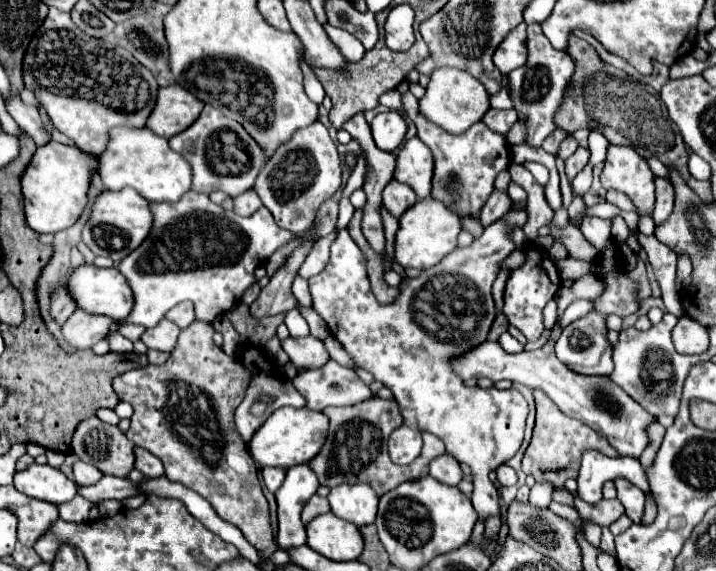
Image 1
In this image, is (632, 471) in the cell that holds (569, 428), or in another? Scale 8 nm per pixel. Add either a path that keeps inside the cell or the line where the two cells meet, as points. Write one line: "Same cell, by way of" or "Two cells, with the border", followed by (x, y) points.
Two cells, with the border (576, 479), (581, 466), (582, 456), (587, 451), (593, 450), (612, 458), (620, 456)

